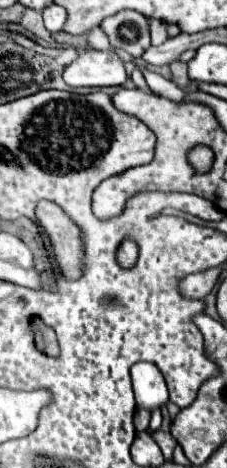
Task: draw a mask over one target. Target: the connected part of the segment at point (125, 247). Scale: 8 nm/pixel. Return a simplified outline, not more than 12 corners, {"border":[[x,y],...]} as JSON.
{"border":[[125,239],[117,251],[121,265],[129,267],[137,257],[137,245]]}

